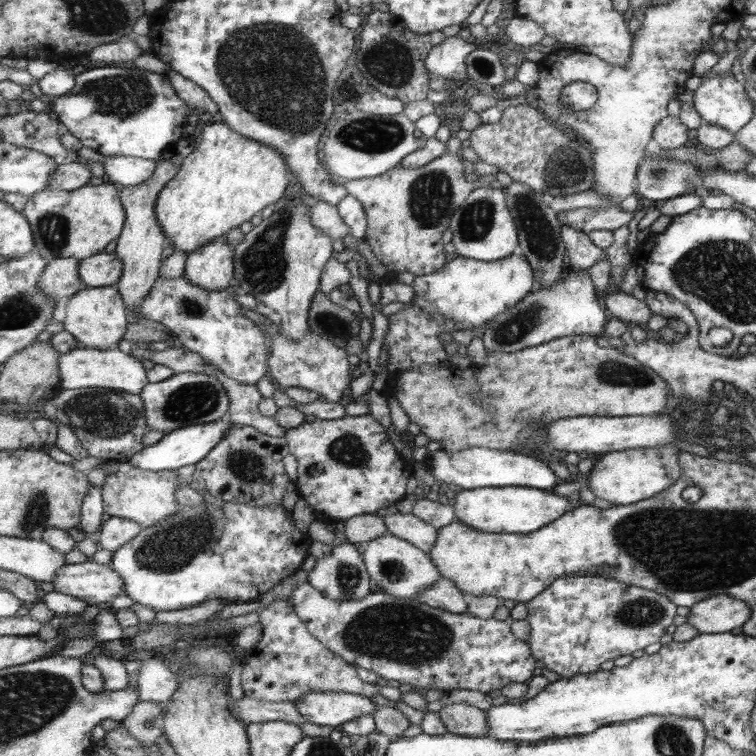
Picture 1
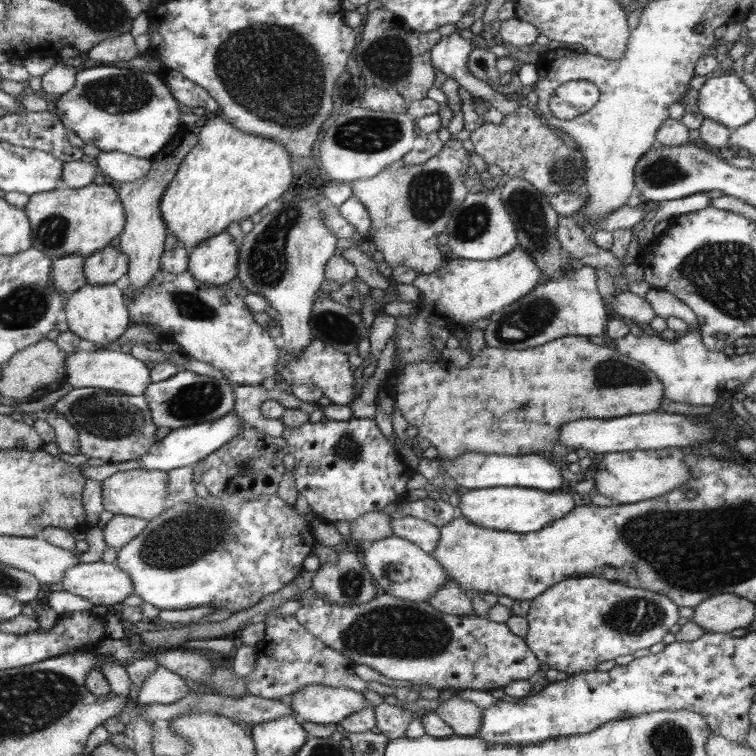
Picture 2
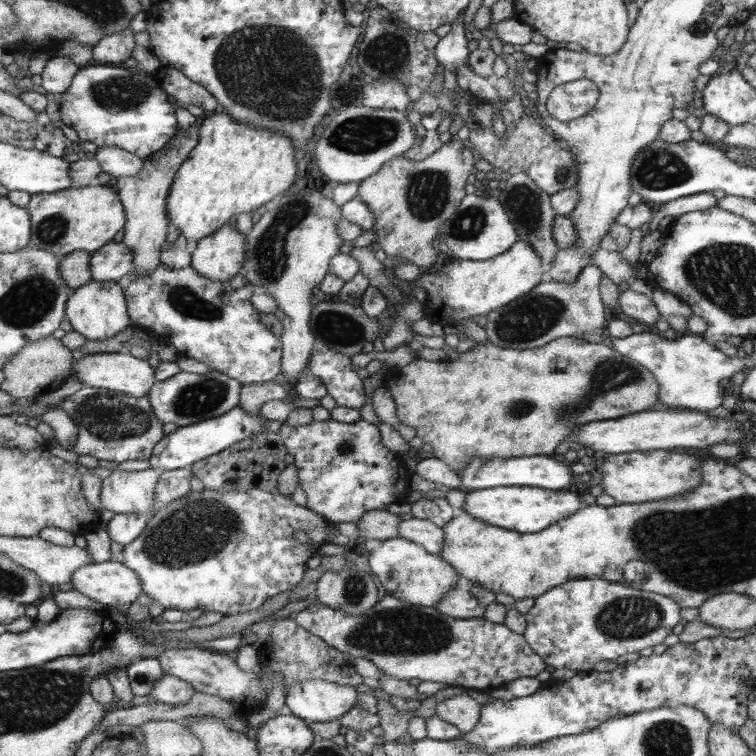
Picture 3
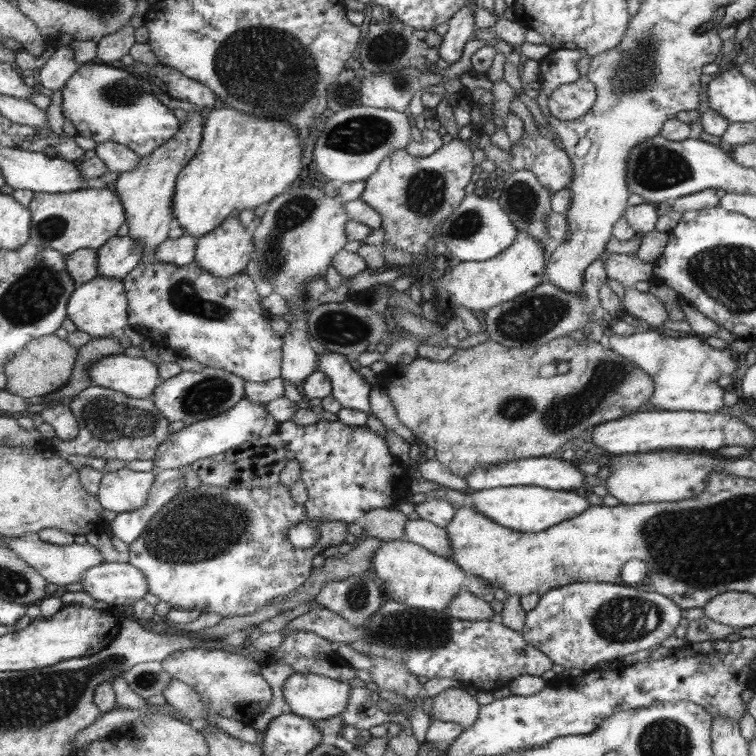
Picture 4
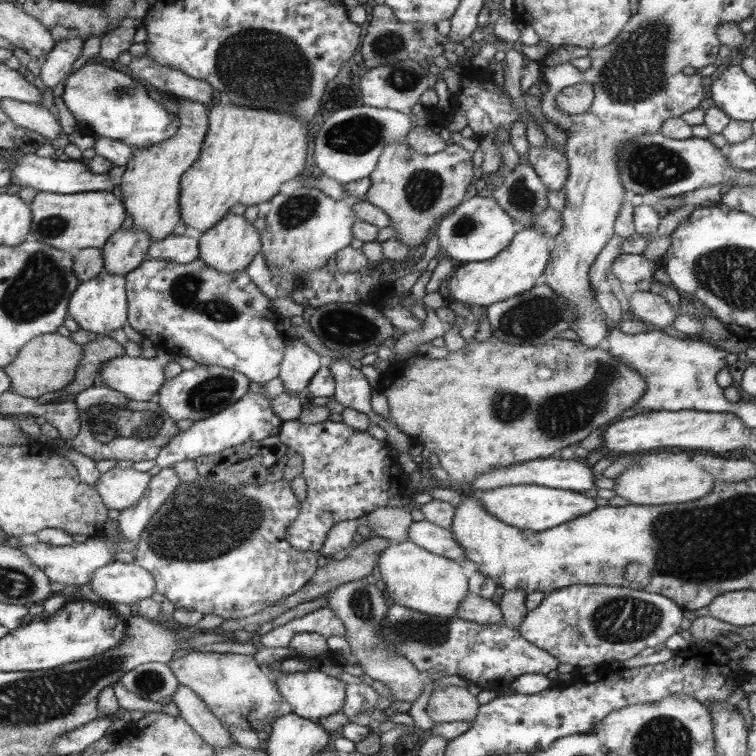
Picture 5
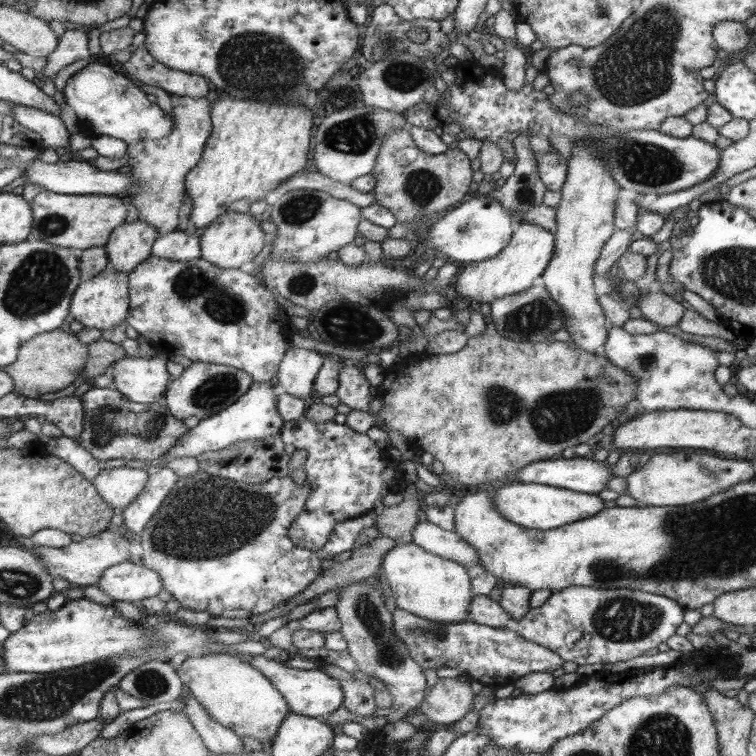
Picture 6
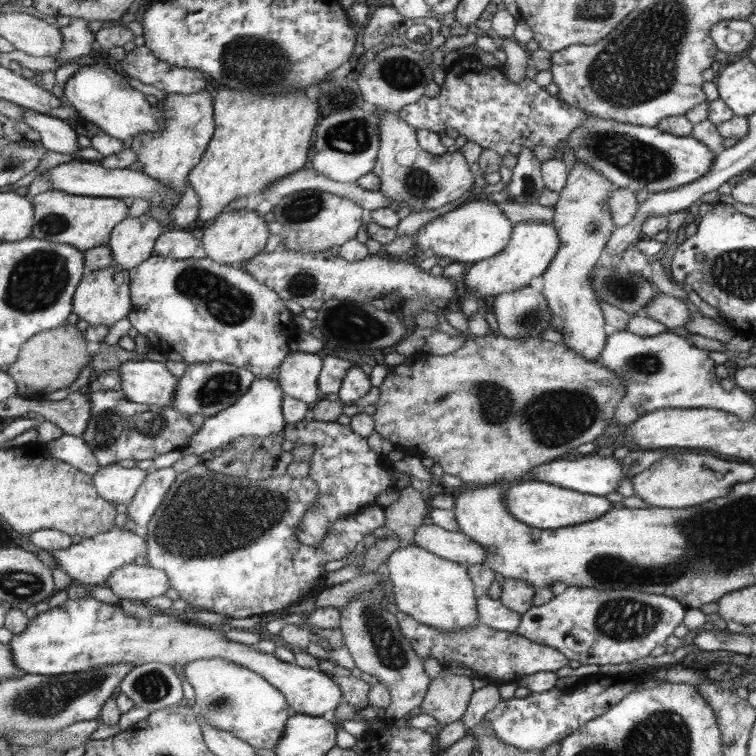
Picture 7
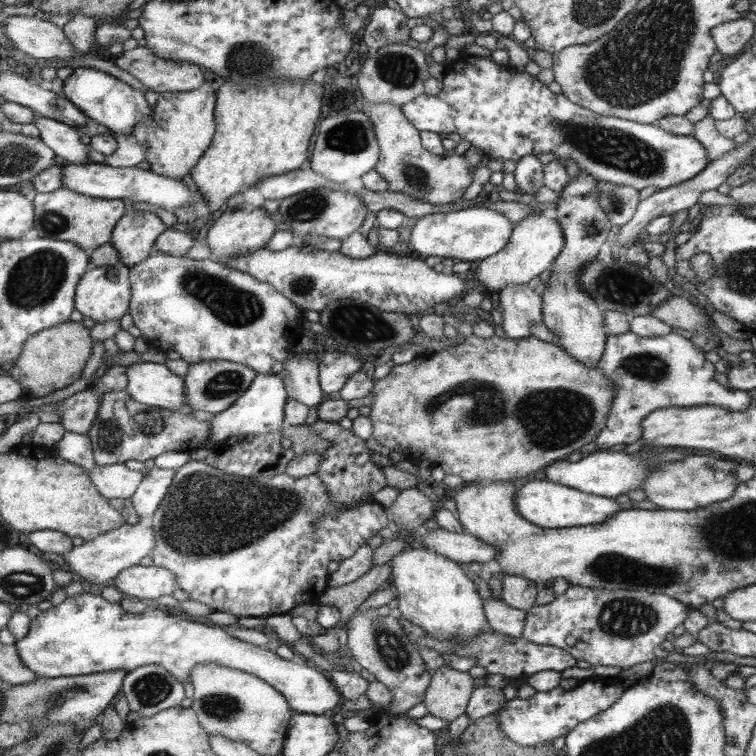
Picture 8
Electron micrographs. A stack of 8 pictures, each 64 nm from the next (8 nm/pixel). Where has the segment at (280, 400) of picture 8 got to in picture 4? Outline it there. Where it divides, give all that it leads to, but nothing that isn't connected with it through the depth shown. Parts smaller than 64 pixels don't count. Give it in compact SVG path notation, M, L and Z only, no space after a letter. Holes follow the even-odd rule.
M244 398L219 416L186 425L183 430L172 433L167 440L164 440L155 456L155 468L159 470L180 469L180 467L191 465L198 460L231 451L243 443L247 443L248 440L266 438L266 436L277 433L280 423L276 421L276 418L270 416L263 406L264 402L255 402Z

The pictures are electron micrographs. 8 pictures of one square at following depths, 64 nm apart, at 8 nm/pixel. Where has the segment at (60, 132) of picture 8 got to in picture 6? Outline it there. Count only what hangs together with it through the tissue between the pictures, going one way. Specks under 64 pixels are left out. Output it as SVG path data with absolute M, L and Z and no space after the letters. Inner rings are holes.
M11 104L11 115L22 126L37 132L42 139L44 148L53 148L58 152L69 151L72 132L68 132L64 121L55 114L33 106Z

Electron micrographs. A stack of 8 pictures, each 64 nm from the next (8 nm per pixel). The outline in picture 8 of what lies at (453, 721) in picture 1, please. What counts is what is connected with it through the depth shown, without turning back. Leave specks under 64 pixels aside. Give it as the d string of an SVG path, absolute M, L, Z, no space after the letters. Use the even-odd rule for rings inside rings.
M442 665L432 675L431 687L427 690L424 704L428 707L428 714L452 722L462 716L470 706L471 695L475 690L472 684L474 677Z

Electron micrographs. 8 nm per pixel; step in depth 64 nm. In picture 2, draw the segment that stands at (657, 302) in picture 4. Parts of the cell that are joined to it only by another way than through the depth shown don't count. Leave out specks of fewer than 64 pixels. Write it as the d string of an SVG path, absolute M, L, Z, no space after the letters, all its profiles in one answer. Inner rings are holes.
M629 290L614 295L607 303L611 316L622 318L626 321L632 321L638 325L650 324L651 320L656 316L652 306L645 298Z

